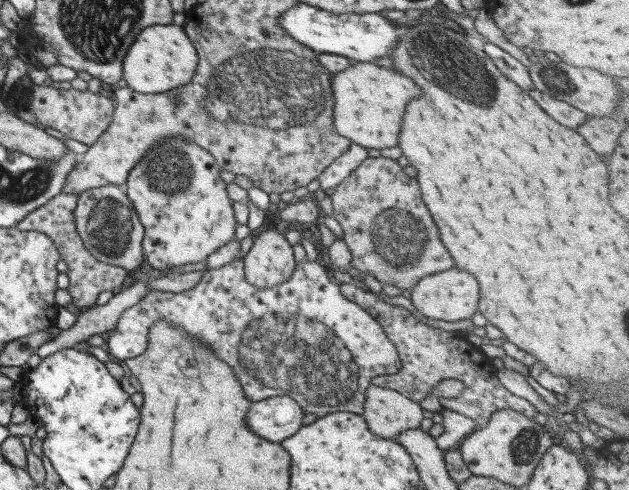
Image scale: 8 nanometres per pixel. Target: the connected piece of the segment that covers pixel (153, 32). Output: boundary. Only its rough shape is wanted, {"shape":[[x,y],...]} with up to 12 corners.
{"shape":[[182,26],[143,28],[123,57],[134,92],[177,89],[197,52]]}

